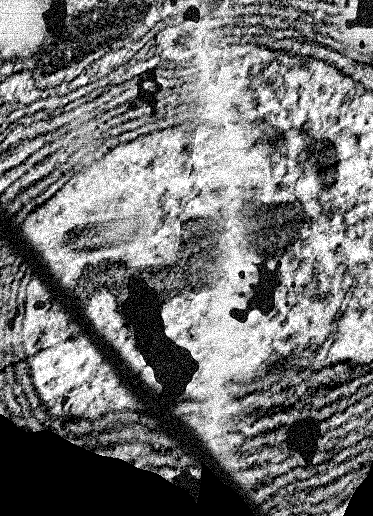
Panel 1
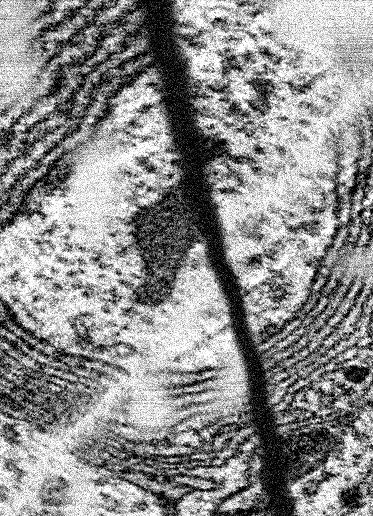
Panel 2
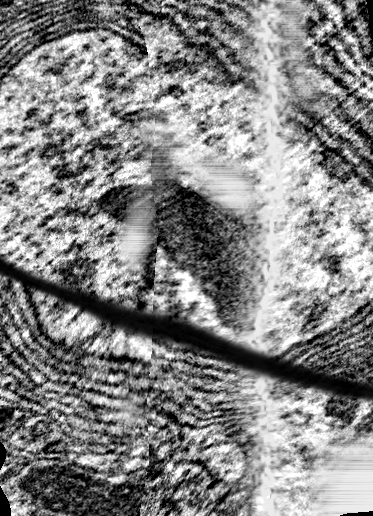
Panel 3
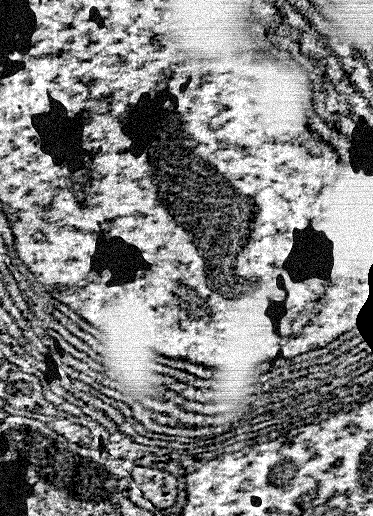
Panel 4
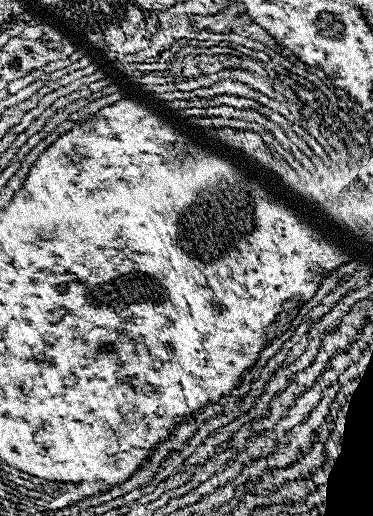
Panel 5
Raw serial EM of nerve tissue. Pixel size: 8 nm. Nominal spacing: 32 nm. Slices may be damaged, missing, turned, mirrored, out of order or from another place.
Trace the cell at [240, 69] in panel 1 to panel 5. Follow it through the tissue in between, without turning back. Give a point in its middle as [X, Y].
[163, 225]

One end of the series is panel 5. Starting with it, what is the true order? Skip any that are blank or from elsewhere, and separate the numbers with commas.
5, 2, 3, 4, 1

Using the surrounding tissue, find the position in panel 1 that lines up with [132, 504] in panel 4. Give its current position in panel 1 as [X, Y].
[14, 73]

